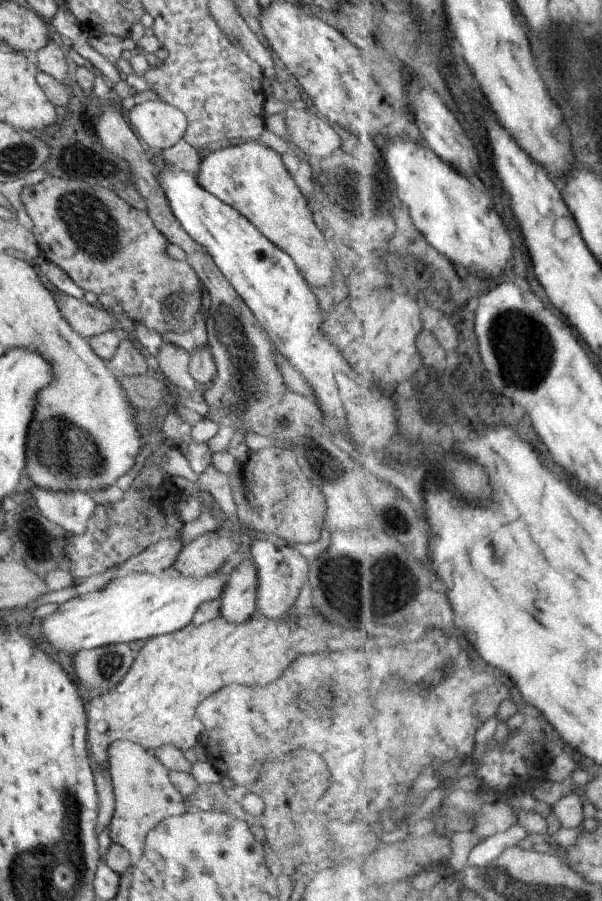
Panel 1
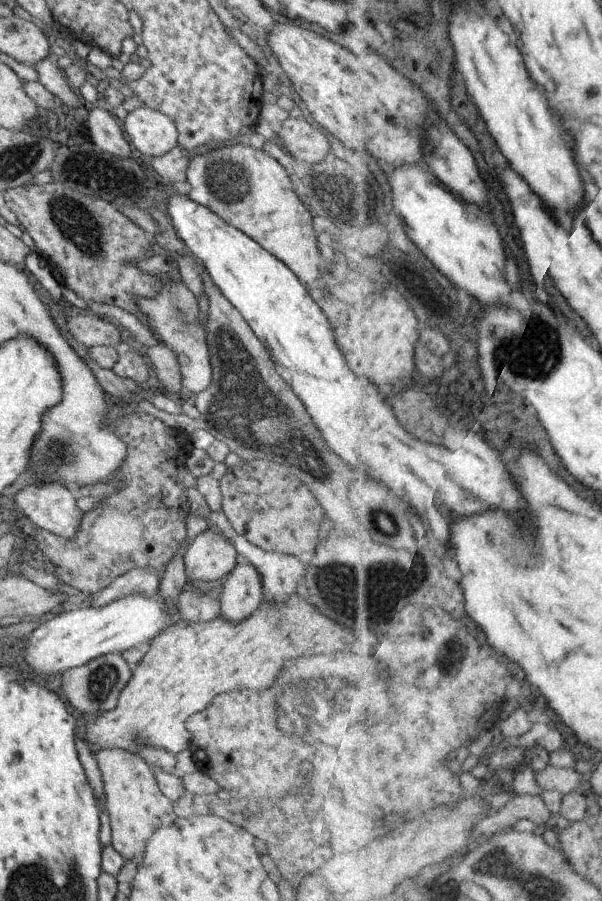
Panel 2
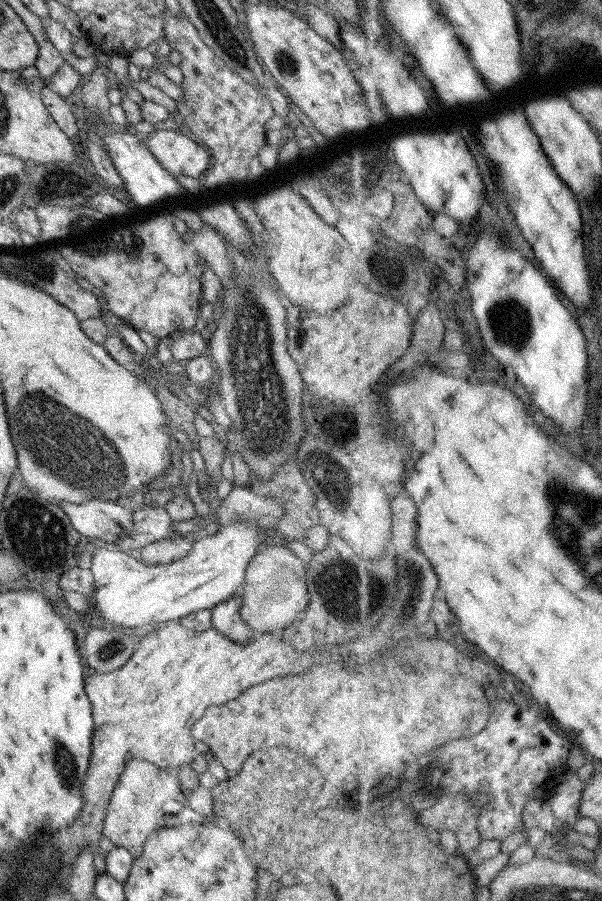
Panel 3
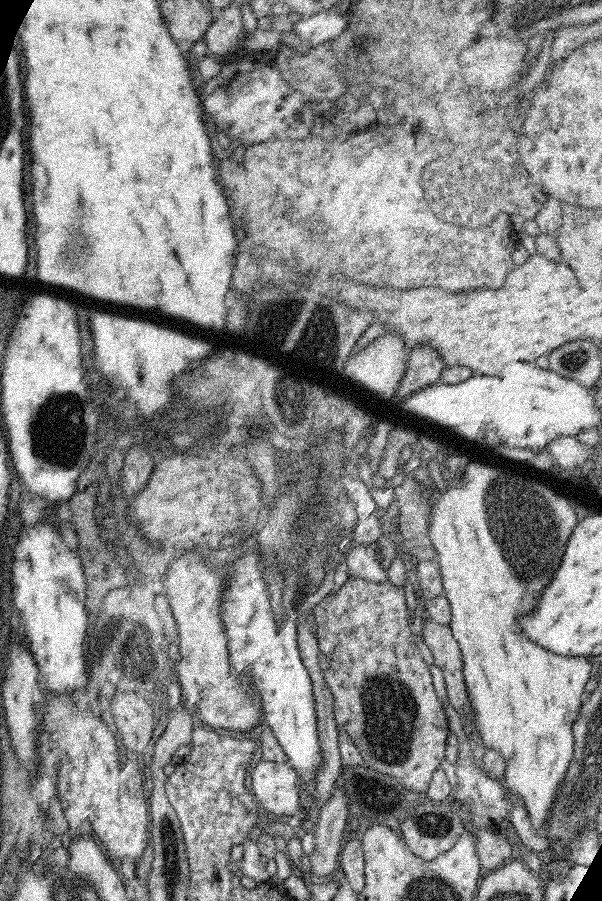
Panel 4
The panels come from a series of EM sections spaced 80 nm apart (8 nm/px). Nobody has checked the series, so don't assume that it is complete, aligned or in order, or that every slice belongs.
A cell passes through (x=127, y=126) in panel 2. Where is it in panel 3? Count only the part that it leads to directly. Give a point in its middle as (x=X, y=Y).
(x=173, y=152)

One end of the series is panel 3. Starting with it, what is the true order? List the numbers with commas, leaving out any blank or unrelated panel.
3, 4, 1, 2

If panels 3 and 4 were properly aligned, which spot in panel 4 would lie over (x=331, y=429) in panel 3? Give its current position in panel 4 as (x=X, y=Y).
(x=268, y=426)

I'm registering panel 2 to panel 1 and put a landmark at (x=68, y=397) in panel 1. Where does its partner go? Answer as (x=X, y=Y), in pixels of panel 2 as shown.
(x=63, y=408)

